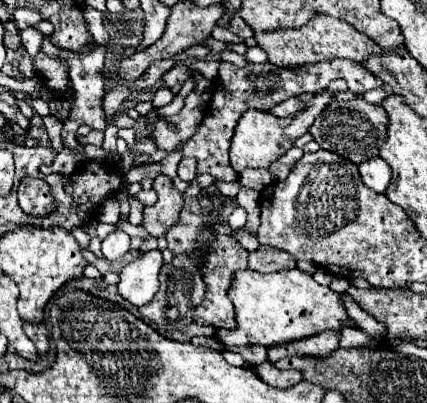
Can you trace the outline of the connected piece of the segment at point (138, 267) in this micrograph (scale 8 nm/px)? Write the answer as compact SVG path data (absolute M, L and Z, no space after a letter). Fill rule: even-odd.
M154 249L140 253L138 259L130 261L120 273L120 283L118 283L120 295L136 307L146 305L160 287L158 273L162 265L164 265L162 251Z

